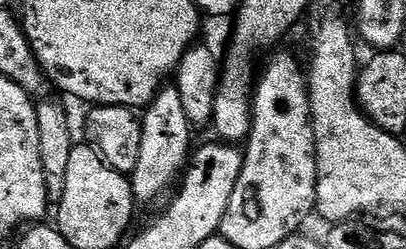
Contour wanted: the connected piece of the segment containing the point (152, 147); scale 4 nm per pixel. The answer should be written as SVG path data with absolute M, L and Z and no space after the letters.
M170 83L159 89L152 99L152 103L146 106L140 117L142 134L140 135L140 159L136 159L136 167L130 177L130 185L134 188L135 202L154 201L162 197L179 180L180 174L185 170L191 156L192 144L190 145L190 132L192 126L188 115L184 115L184 103L180 103L180 91L177 84Z

